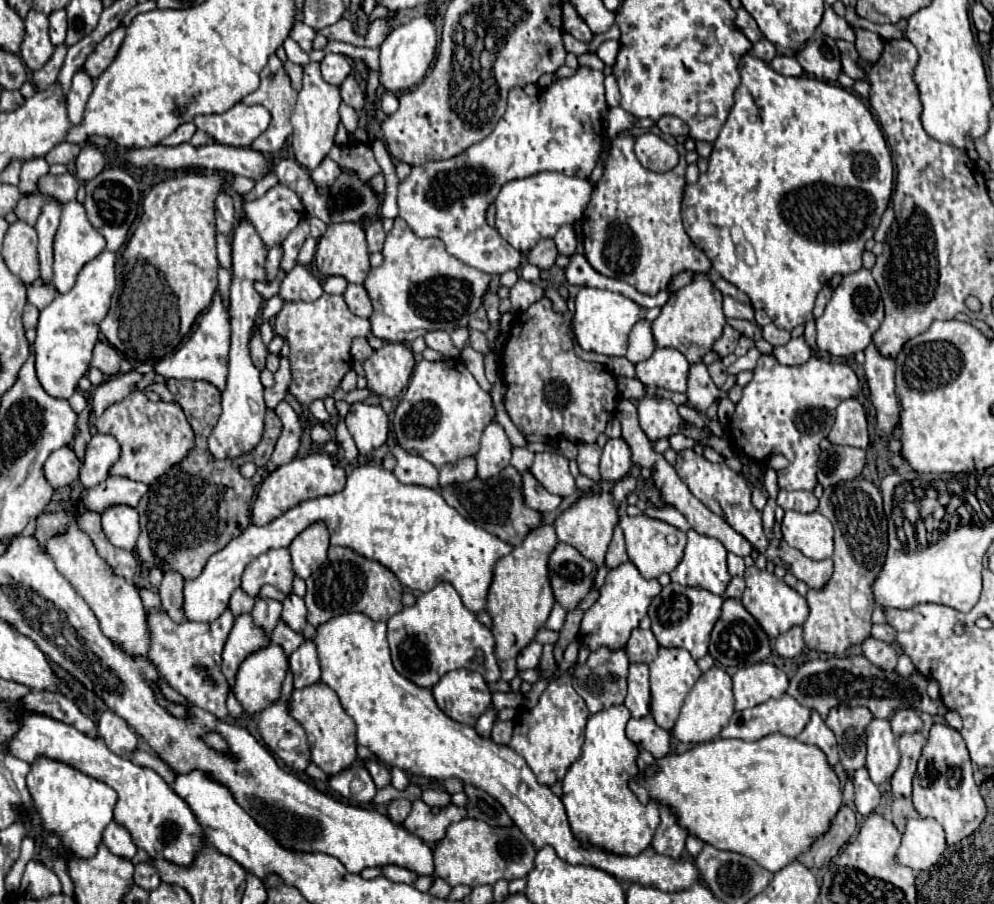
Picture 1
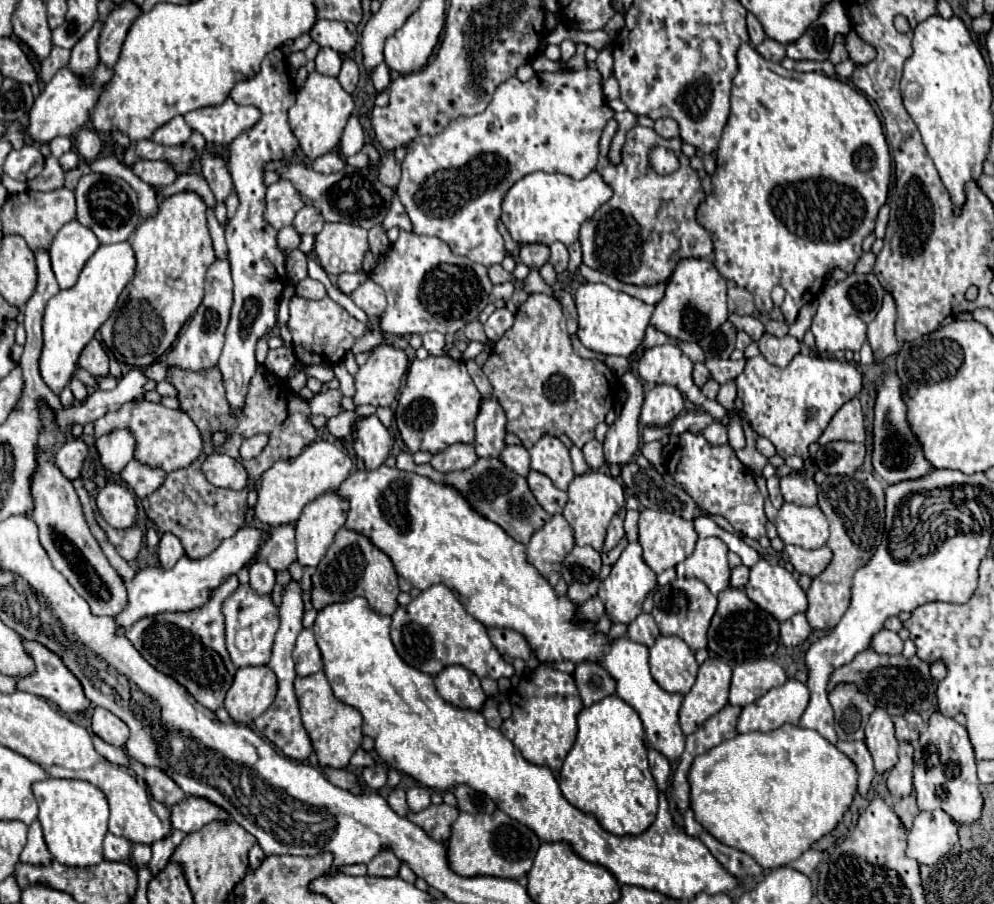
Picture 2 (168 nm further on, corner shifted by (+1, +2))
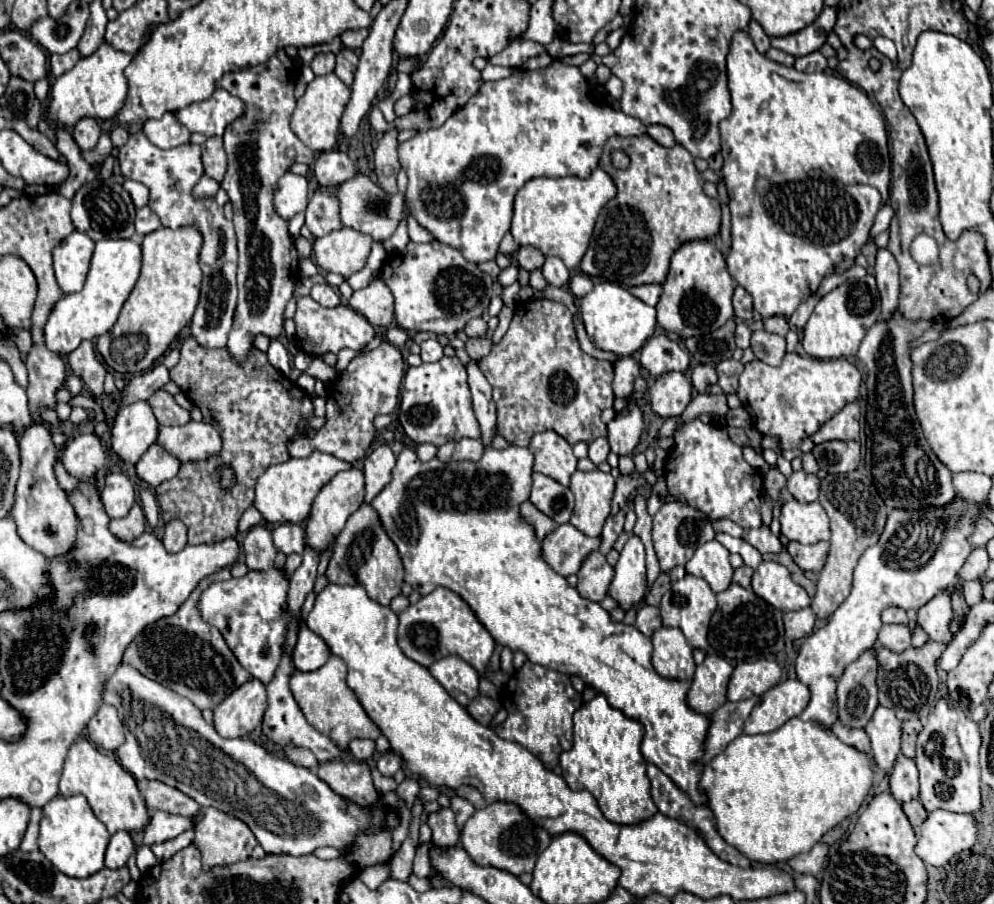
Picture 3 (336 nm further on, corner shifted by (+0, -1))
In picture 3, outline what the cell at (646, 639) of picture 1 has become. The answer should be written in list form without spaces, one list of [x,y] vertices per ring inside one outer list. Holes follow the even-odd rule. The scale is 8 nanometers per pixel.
[[[644,605],[638,615],[636,615],[636,629],[646,635],[646,637],[652,637],[654,631],[658,631],[662,627],[662,621],[660,621],[660,611],[658,607],[650,607],[650,605]]]

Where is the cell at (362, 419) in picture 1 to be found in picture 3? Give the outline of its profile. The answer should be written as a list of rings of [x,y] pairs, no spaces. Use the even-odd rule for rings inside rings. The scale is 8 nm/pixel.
[[[386,443],[378,445],[374,451],[370,451],[364,459],[364,477],[366,477],[366,503],[370,503],[392,479],[390,471],[396,463],[396,457],[390,446]]]

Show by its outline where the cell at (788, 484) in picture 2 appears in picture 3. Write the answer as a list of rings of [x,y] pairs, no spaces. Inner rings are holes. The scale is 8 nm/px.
[[[794,471],[792,477],[786,483],[786,489],[792,493],[792,497],[800,503],[812,503],[818,499],[820,481],[816,475],[810,475],[806,471]]]

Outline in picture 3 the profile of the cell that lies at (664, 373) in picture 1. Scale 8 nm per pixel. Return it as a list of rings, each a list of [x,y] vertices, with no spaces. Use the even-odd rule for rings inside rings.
[[[656,335],[650,337],[642,347],[640,365],[650,373],[652,379],[656,379],[668,371],[688,371],[690,355],[678,341]]]

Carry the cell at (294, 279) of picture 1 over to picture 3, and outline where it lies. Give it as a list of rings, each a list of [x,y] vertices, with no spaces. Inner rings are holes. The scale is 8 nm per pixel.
[[[328,283],[314,285],[312,291],[310,291],[310,297],[312,297],[314,301],[318,301],[322,307],[336,307],[336,305],[340,305],[338,293],[336,293]]]

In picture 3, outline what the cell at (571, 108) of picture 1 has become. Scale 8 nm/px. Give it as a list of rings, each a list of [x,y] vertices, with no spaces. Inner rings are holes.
[[[548,53],[540,55],[540,57],[532,57],[528,59],[520,69],[514,71],[512,77],[508,79],[500,79],[500,81],[488,81],[480,87],[480,93],[474,95],[466,107],[458,109],[442,127],[438,129],[430,129],[424,133],[416,133],[412,139],[408,139],[406,143],[398,145],[398,155],[400,155],[400,163],[402,169],[408,175],[408,187],[406,187],[406,195],[404,201],[410,209],[410,215],[440,243],[446,243],[454,249],[458,249],[464,259],[468,259],[470,263],[484,263],[484,261],[492,261],[498,255],[498,245],[504,237],[504,233],[510,229],[510,219],[512,219],[512,203],[514,203],[514,195],[516,191],[530,179],[534,177],[580,177],[586,179],[590,177],[590,173],[598,167],[598,159],[602,153],[602,147],[606,143],[606,139],[610,135],[622,135],[622,137],[632,137],[632,135],[642,135],[646,133],[646,129],[642,131],[642,123],[640,119],[614,119],[612,113],[616,113],[616,109],[610,109],[610,105],[588,85],[586,77],[580,73],[578,67],[572,65],[562,65],[558,59],[550,57]]]

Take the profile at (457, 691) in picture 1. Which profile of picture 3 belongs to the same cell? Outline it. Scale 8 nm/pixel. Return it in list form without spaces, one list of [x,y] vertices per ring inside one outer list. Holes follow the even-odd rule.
[[[450,655],[450,657],[444,657],[444,659],[436,661],[430,667],[430,673],[448,691],[448,695],[452,699],[456,699],[464,707],[474,697],[478,697],[480,675],[478,675],[478,671],[472,665],[468,665],[460,657]]]

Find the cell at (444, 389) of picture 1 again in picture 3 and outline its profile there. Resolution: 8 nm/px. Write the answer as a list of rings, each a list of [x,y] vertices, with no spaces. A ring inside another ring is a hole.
[[[442,357],[436,363],[408,367],[400,397],[400,425],[414,443],[432,443],[436,447],[470,437],[480,437],[480,427],[472,411],[472,395],[468,387],[466,367],[458,357]]]

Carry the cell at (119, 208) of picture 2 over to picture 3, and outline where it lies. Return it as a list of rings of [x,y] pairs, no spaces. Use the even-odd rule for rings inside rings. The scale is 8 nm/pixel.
[[[104,179],[104,181],[92,181],[84,183],[74,199],[72,199],[72,221],[74,227],[82,233],[86,233],[92,241],[100,239],[130,239],[134,237],[134,217],[136,209],[130,199],[130,193],[116,181]]]

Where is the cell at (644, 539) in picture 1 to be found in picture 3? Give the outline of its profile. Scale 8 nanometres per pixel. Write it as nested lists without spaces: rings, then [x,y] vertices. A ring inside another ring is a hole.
[[[674,501],[674,503],[664,503],[660,511],[654,515],[652,541],[654,541],[654,549],[656,549],[656,557],[658,557],[662,573],[668,573],[676,565],[684,565],[692,557],[694,549],[698,547],[698,539],[700,539],[700,545],[714,539],[714,529],[710,525],[710,519],[698,509],[686,507]]]

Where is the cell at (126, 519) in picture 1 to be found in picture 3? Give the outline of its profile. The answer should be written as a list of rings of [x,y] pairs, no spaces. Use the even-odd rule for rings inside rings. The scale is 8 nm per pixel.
[[[108,473],[106,485],[104,485],[100,497],[104,503],[104,511],[110,519],[120,519],[120,517],[128,515],[134,499],[136,499],[134,485],[130,483],[130,479],[124,473]]]

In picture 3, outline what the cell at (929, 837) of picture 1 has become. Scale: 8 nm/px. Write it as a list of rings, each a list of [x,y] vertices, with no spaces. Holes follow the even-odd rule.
[[[932,811],[920,827],[916,855],[934,867],[946,865],[954,855],[976,843],[976,825],[972,815],[950,811]]]

